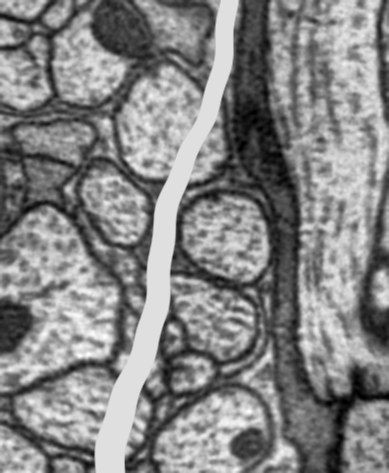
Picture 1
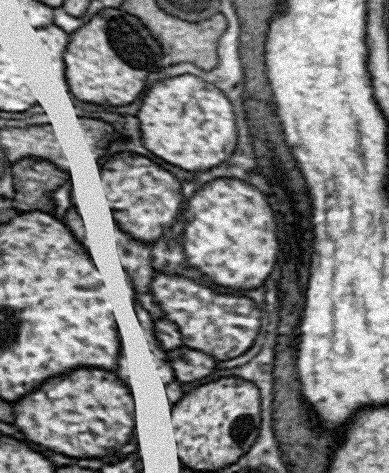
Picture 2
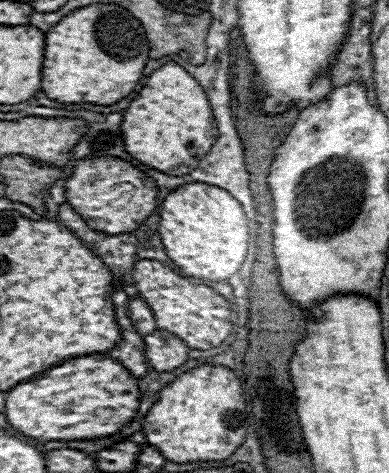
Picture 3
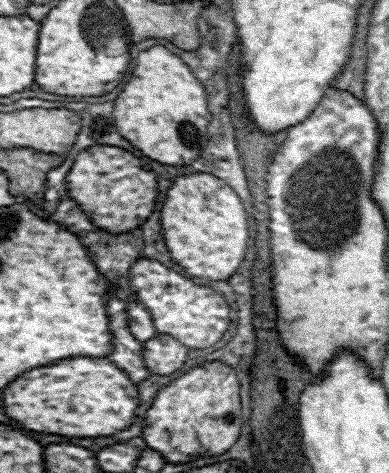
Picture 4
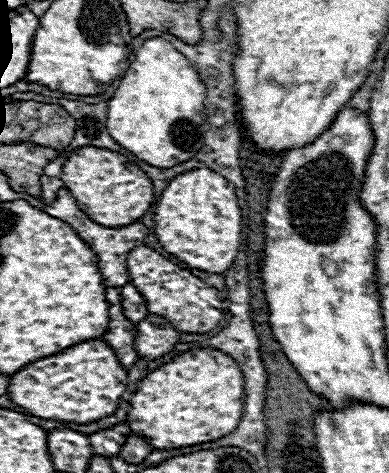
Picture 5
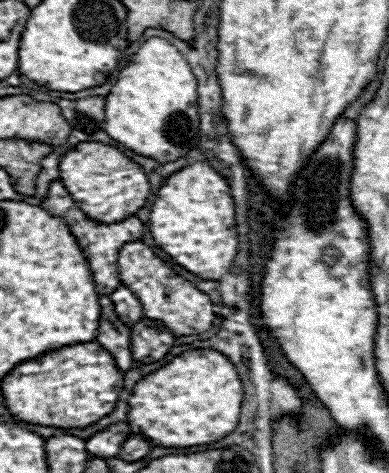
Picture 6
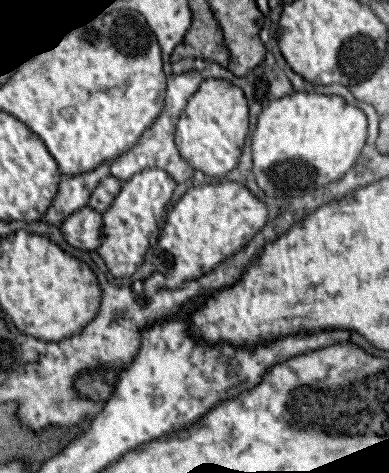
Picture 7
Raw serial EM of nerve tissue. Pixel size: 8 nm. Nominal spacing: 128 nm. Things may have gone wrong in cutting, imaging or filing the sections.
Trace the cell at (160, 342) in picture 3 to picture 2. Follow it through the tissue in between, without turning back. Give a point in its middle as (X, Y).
(190, 367)

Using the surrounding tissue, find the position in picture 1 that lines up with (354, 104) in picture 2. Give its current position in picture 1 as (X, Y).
(354, 120)

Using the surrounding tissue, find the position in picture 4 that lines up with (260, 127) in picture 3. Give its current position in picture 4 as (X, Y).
(263, 122)

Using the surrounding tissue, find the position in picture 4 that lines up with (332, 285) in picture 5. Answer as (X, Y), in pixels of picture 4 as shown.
(336, 293)

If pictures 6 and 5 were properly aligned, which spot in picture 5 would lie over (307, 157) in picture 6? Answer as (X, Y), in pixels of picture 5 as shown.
(308, 159)

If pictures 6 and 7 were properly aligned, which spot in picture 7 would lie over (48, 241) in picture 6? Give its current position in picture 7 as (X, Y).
(135, 103)

